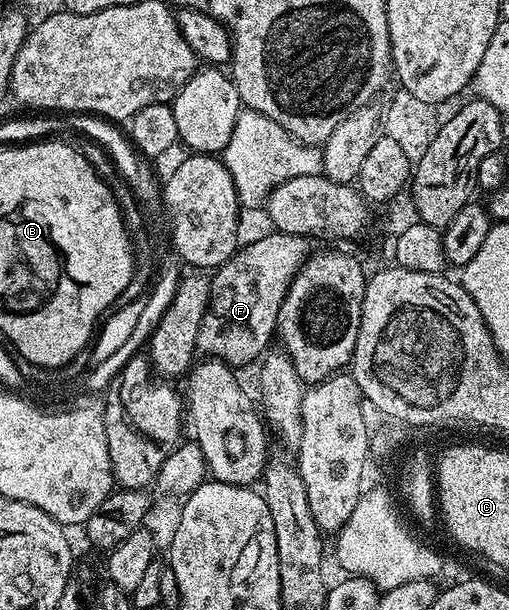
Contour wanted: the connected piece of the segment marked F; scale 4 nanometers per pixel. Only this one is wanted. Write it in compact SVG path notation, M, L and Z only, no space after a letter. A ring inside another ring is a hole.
M275 229L269 232L269 235L264 235L253 243L245 242L221 267L215 268L210 279L212 300L208 302L208 312L206 317L202 317L202 325L198 329L196 349L201 356L215 357L233 369L241 369L240 367L254 361L256 363L269 350L268 342L271 339L273 342L276 335L278 309L286 297L292 279L300 272L300 267L310 254L309 240L305 236L287 235Z

